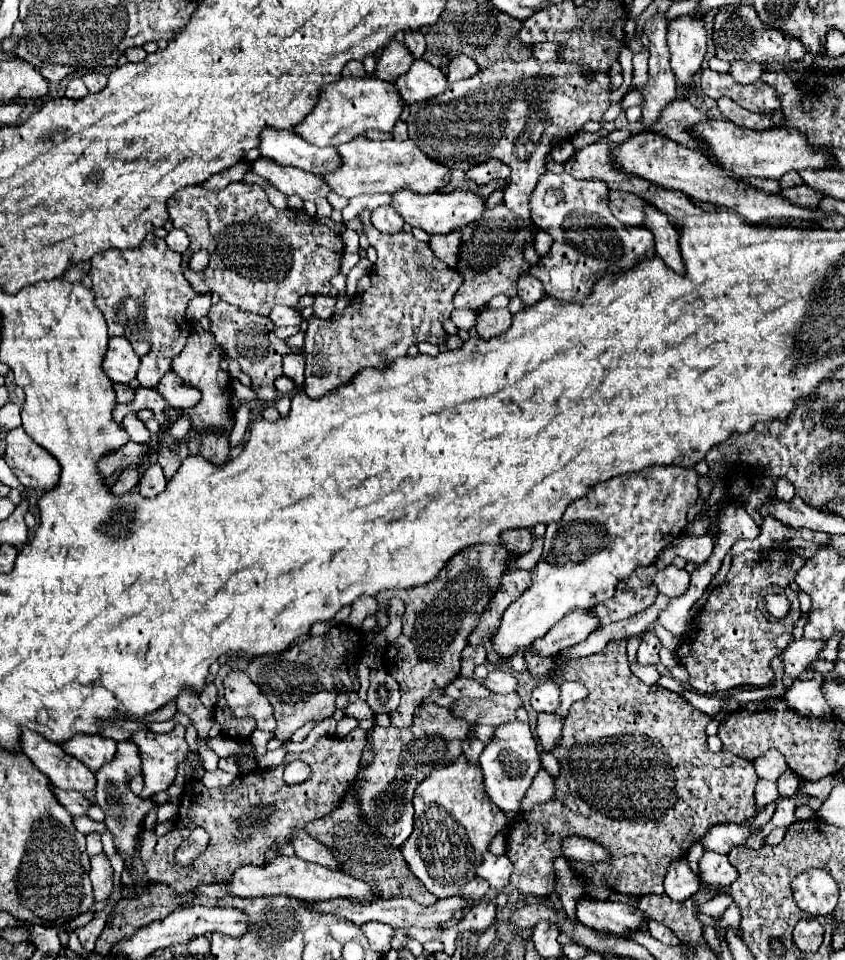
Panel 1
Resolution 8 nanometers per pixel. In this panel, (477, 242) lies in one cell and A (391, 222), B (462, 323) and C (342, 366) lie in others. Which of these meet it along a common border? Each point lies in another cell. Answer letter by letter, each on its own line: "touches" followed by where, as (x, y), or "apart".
A: apart
B: touches (466, 308)
C: touches (458, 288)

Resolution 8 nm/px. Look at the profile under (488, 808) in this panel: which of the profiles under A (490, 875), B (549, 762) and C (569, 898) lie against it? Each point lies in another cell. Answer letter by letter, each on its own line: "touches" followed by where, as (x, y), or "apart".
A: touches (480, 863)
B: apart
C: apart

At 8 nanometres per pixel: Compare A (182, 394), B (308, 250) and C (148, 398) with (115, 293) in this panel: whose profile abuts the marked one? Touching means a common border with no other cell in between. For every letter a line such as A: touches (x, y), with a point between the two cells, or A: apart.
A: touches (162, 378)
B: touches (185, 277)
C: touches (148, 387)

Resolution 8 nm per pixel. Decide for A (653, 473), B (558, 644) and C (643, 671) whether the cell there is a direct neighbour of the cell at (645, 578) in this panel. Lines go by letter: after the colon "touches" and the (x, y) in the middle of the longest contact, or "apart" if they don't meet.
A: touches (620, 582)
B: touches (596, 617)
C: apart

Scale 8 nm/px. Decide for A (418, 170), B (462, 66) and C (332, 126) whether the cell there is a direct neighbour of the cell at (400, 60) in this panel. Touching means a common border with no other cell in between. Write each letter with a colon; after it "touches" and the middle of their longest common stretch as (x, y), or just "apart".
A: apart
B: apart
C: touches (384, 80)

